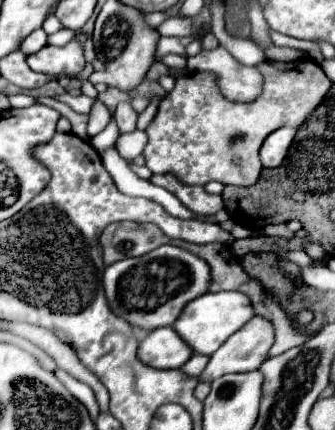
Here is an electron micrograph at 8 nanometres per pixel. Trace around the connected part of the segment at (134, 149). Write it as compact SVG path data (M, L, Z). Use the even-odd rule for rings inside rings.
M133 131L119 137L119 155L127 161L133 161L144 150L148 138L145 131Z

